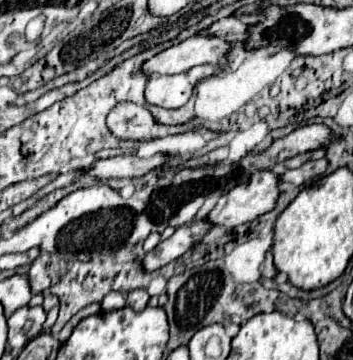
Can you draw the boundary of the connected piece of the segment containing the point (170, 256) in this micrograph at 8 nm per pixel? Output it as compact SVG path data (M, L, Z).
M195 220L193 224L177 228L171 238L159 242L151 252L145 254L145 258L141 260L141 268L145 272L155 272L161 266L177 260L191 248L191 244L203 238L207 230L209 230L209 224L205 224L205 220Z

